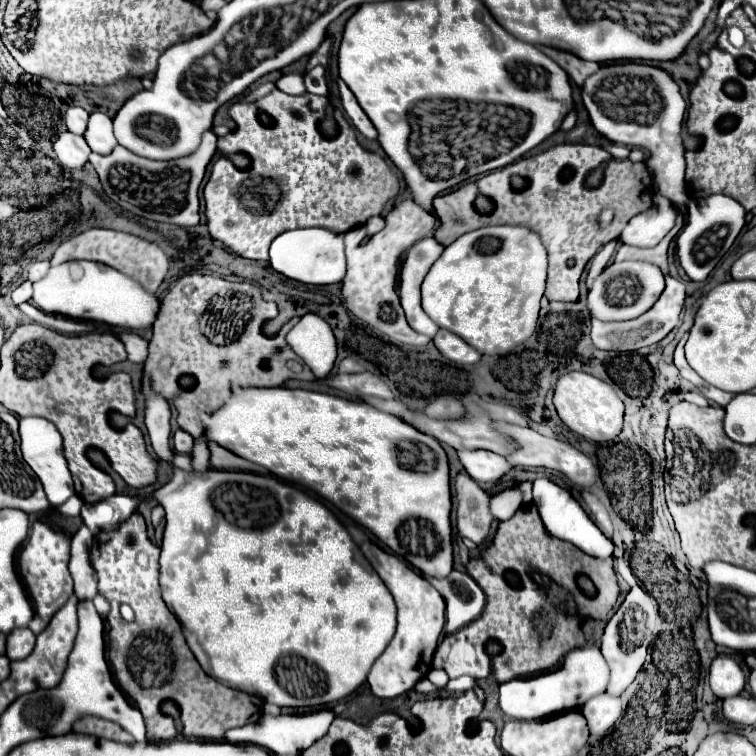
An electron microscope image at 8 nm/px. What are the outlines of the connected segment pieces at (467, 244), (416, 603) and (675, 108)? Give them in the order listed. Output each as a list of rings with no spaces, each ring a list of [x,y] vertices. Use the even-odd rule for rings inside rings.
[[[484,226],[462,234],[450,246],[444,248],[442,256],[434,262],[426,280],[422,282],[422,308],[440,326],[470,346],[480,354],[508,354],[516,346],[524,344],[536,330],[540,300],[546,288],[546,248],[540,236],[524,226]]]
[[[366,540],[360,544],[360,548],[364,556],[368,558],[368,562],[372,564],[372,568],[378,572],[378,576],[388,586],[398,606],[398,630],[392,642],[388,644],[388,648],[374,662],[368,674],[368,684],[374,696],[396,698],[408,692],[420,678],[424,678],[430,672],[432,656],[434,656],[438,638],[444,628],[444,598],[426,578],[416,574],[412,568],[408,568],[400,558],[384,552],[378,544]]]
[[[638,62],[606,64],[586,80],[584,108],[592,126],[610,142],[648,150],[648,170],[658,192],[676,206],[688,204],[688,194],[684,194],[684,146],[680,138],[686,102],[668,72]]]

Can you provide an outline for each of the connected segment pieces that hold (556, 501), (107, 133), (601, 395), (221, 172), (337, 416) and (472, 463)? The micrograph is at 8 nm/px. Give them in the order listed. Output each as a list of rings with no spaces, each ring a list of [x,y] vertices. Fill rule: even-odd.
[[[536,478],[534,480],[534,506],[538,508],[540,520],[548,534],[552,534],[558,540],[572,542],[578,546],[584,554],[594,556],[594,558],[610,558],[614,552],[614,544],[600,532],[600,528],[588,518],[588,514],[582,510],[582,506],[572,498],[572,494],[548,478]]]
[[[102,112],[90,114],[90,122],[84,132],[84,140],[88,142],[92,152],[98,152],[98,154],[112,152],[112,148],[118,144],[112,132],[112,120]]]
[[[568,372],[558,380],[554,390],[554,406],[560,420],[574,434],[590,442],[608,442],[622,432],[622,416],[624,416],[622,400],[606,382],[586,372]]]
[[[272,90],[268,96],[256,100],[256,102],[236,102],[228,108],[230,118],[236,122],[236,130],[232,130],[226,136],[218,138],[218,152],[220,158],[214,162],[212,166],[212,174],[210,180],[204,186],[204,200],[206,200],[206,226],[208,232],[214,240],[222,242],[222,246],[242,258],[250,258],[250,260],[268,260],[268,246],[272,244],[272,240],[282,234],[284,230],[294,230],[294,228],[302,228],[302,226],[324,226],[328,230],[334,232],[348,232],[360,224],[366,224],[368,218],[378,216],[384,210],[384,204],[394,198],[400,190],[398,178],[392,174],[390,166],[372,152],[366,152],[358,140],[356,140],[356,132],[354,128],[350,130],[348,120],[344,118],[344,114],[340,110],[334,110],[332,114],[326,114],[326,106],[328,106],[328,98],[324,96],[314,96],[314,94],[304,94],[304,96],[290,96],[284,94],[282,90]]]
[[[244,388],[244,390],[234,390],[232,398],[226,400],[226,404],[216,410],[212,416],[208,416],[206,420],[206,432],[204,436],[212,442],[218,442],[220,446],[236,452],[238,456],[256,462],[260,466],[264,466],[266,470],[270,470],[272,474],[276,474],[278,478],[286,478],[294,484],[300,484],[304,488],[310,488],[314,492],[318,492],[320,496],[324,496],[326,500],[330,500],[334,506],[338,506],[344,514],[348,514],[350,518],[354,518],[358,524],[362,524],[364,528],[368,528],[378,540],[382,540],[386,546],[390,546],[392,552],[396,552],[398,556],[402,556],[404,560],[408,560],[414,568],[418,568],[422,574],[432,576],[432,578],[446,578],[452,572],[452,560],[454,560],[454,548],[452,548],[452,522],[450,522],[450,512],[452,512],[452,494],[450,494],[450,466],[448,466],[448,456],[444,452],[444,448],[440,446],[440,442],[436,442],[430,436],[424,436],[422,432],[414,430],[412,426],[408,426],[404,420],[380,412],[372,406],[368,406],[366,402],[352,402],[348,398],[340,398],[340,396],[332,396],[332,394],[324,394],[324,392],[308,392],[308,390],[288,390],[288,388]],[[400,442],[424,442],[428,446],[430,452],[434,452],[434,460],[430,456],[426,456],[426,464],[430,466],[428,472],[420,472],[420,470],[412,470],[402,466],[400,458],[398,458],[398,448]]]
[[[464,450],[458,452],[458,458],[464,464],[464,470],[476,482],[496,484],[502,476],[506,476],[514,468],[506,458],[488,450]]]

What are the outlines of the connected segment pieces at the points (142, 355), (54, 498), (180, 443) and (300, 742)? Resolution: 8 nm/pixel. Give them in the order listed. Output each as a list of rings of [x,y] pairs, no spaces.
[[[130,332],[120,334],[120,340],[126,346],[128,360],[134,362],[134,364],[144,364],[146,356],[148,356],[148,342],[142,340],[138,334],[130,334]]]
[[[22,418],[20,448],[24,460],[40,478],[48,500],[54,506],[64,504],[74,494],[74,482],[64,458],[62,440],[42,440],[42,444],[28,444],[28,418]]]
[[[178,430],[178,432],[174,434],[174,450],[176,450],[176,452],[182,452],[182,454],[192,452],[192,444],[194,444],[194,440],[192,440],[186,432]]]
[[[320,710],[320,712],[304,714],[304,716],[296,716],[296,714],[266,716],[266,718],[260,718],[256,724],[246,724],[246,726],[228,730],[226,740],[234,744],[256,744],[270,750],[272,754],[300,754],[302,750],[310,748],[316,740],[320,740],[328,732],[332,720],[334,720],[334,714],[330,710]]]

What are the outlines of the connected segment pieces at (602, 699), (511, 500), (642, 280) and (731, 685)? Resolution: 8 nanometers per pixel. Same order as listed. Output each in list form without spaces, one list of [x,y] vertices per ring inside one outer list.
[[[610,694],[594,696],[592,700],[588,700],[588,704],[582,706],[582,714],[588,720],[590,734],[594,736],[604,736],[616,724],[622,712],[624,708],[622,708],[620,698],[610,696]]]
[[[508,488],[508,490],[492,496],[492,500],[490,500],[492,514],[494,514],[498,520],[508,520],[508,518],[512,518],[520,506],[522,506],[522,494],[520,494],[520,490],[516,490],[516,488]]]
[[[618,262],[610,264],[588,292],[590,314],[600,320],[630,320],[644,314],[660,298],[664,290],[664,276],[658,266],[648,262]]]
[[[718,656],[714,658],[710,666],[710,688],[718,698],[736,696],[744,690],[746,676],[736,660],[730,656]]]

